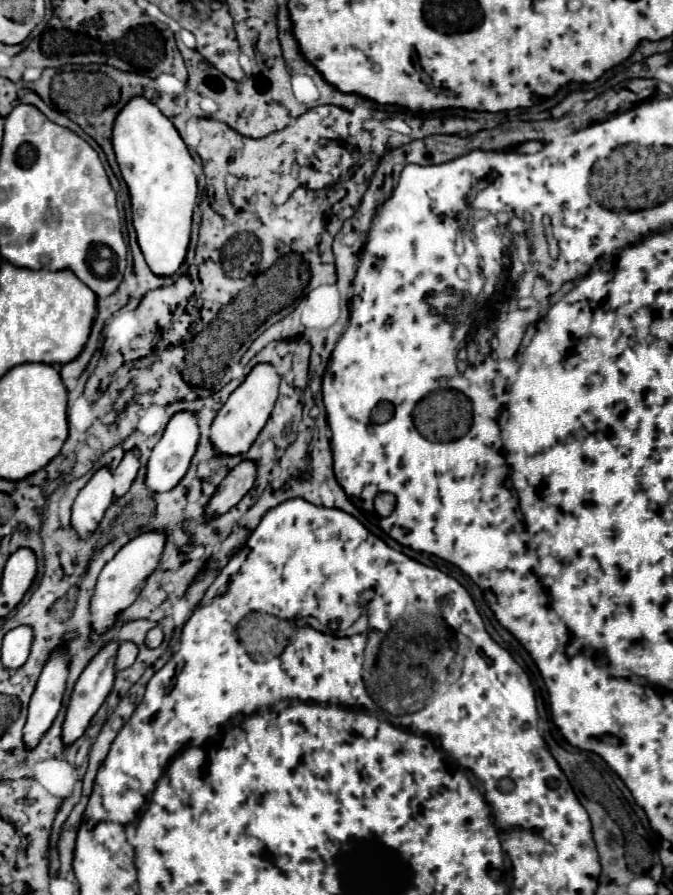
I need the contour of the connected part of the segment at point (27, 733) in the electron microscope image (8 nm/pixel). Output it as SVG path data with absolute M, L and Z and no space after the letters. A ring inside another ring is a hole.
M57 651L55 655L49 657L47 665L43 667L35 693L31 695L27 723L23 727L25 749L37 747L37 743L51 727L53 719L61 709L61 699L63 699L65 681L67 681L67 663L69 663L69 655L63 651Z

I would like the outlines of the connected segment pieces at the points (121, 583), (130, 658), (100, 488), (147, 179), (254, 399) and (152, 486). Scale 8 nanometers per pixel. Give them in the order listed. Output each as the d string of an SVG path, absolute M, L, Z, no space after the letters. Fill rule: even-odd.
M163 531L143 533L143 535L135 537L135 539L131 539L125 547L121 547L119 553L103 567L103 571L99 573L93 597L91 597L91 629L93 629L93 639L97 639L109 627L113 627L113 623L119 617L119 613L123 609L127 609L137 599L137 595L143 589L145 579L155 571L155 567L159 563L163 545L165 545L165 533Z
M125 641L119 645L119 651L117 651L117 657L115 657L115 669L121 671L121 669L127 669L133 665L133 661L137 659L137 645L131 643L131 641Z
M101 469L79 491L73 503L71 513L73 531L81 539L87 539L99 527L101 515L105 515L109 503L113 503L113 473L109 469Z
M133 97L115 119L113 149L121 175L129 187L133 225L149 269L159 277L171 277L181 267L197 203L197 175L183 139L173 123L145 97Z
M267 363L255 365L255 369L231 393L231 397L219 409L217 417L211 423L209 441L213 445L213 451L217 451L217 455L241 455L249 451L249 447L253 445L253 441L257 439L259 431L263 429L273 411L273 405L277 401L277 389L279 389L279 373Z
M181 411L175 413L171 417L171 421L165 427L165 433L161 437L161 441L155 445L149 461L147 461L147 471L145 471L145 485L151 493L161 493L161 491L169 491L173 489L185 475L185 471L189 469L189 463L195 455L197 449L197 441L199 441L199 425L197 425L197 417L189 411Z

